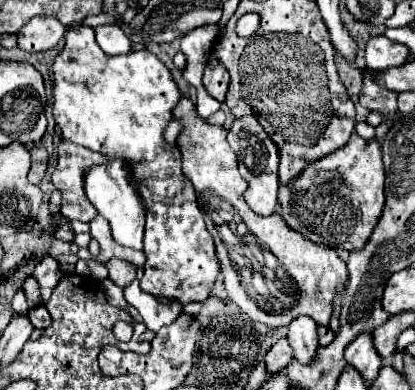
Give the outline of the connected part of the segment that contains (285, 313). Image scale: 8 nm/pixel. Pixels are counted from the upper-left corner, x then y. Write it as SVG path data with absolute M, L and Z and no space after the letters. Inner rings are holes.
M188 97L180 99L174 117L184 121L184 131L178 137L182 171L196 189L206 227L218 247L228 297L250 319L268 327L290 325L298 315L308 315L318 325L328 325L336 289L348 281L346 263L330 247L312 243L286 227L278 213L260 217L246 205L246 179L238 171L238 159L228 145L224 127L206 125Z

